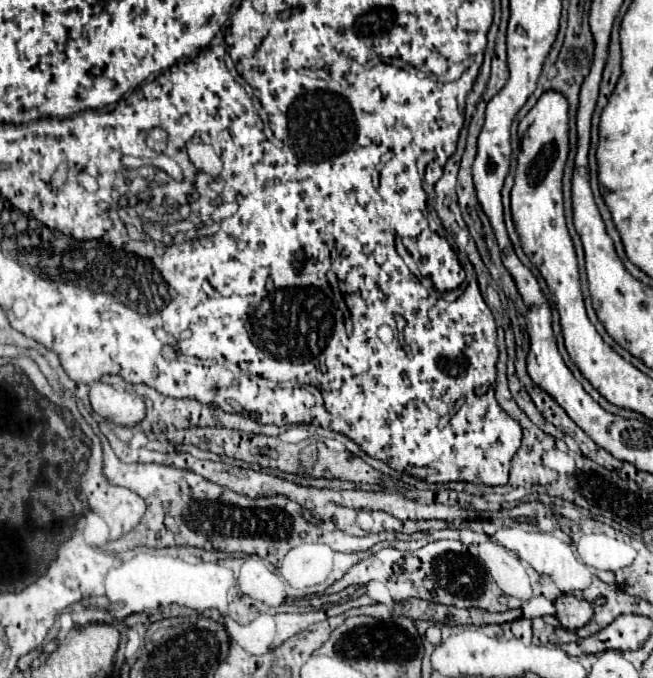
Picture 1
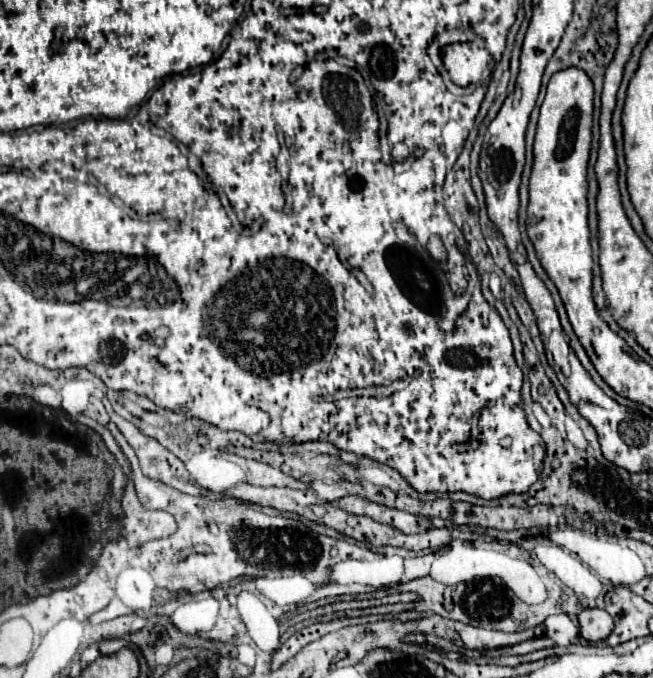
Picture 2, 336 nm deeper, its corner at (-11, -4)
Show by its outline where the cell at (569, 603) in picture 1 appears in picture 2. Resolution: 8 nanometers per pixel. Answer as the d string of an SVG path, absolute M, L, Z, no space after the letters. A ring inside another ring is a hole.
M586 608L578 614L580 636L588 642L598 642L610 636L614 622L612 616L602 608Z

